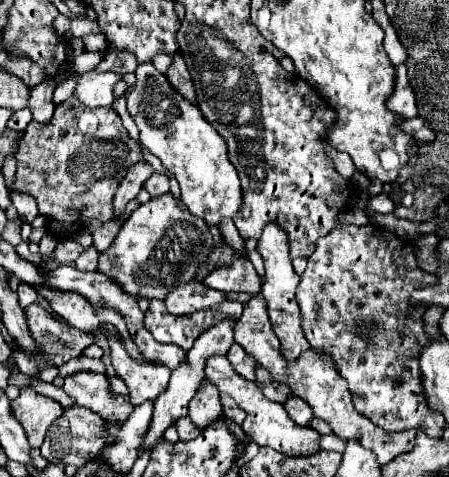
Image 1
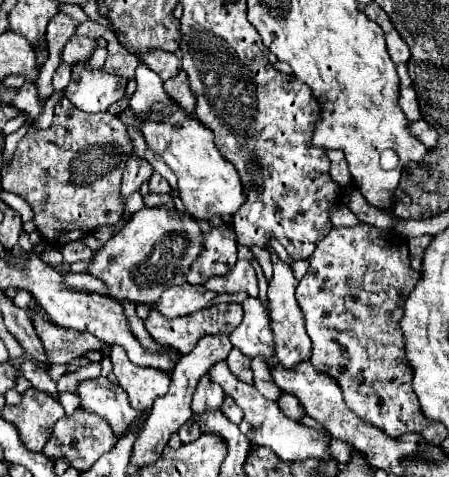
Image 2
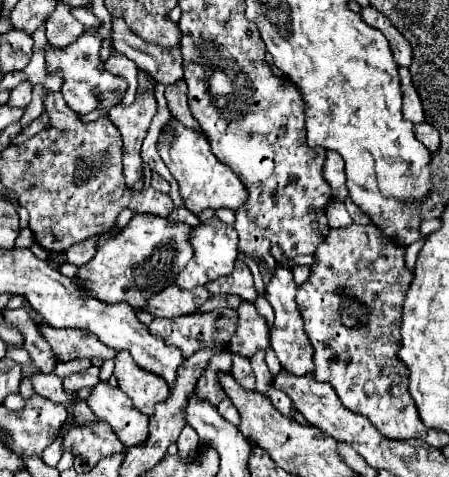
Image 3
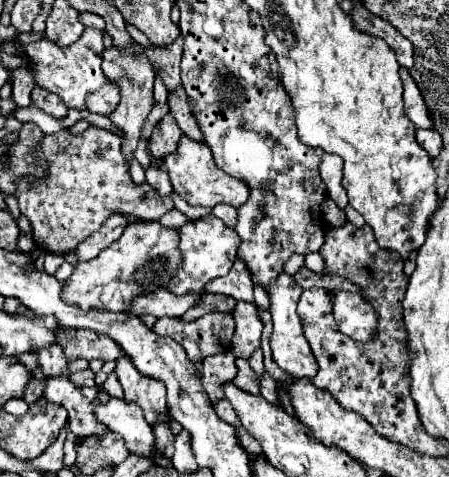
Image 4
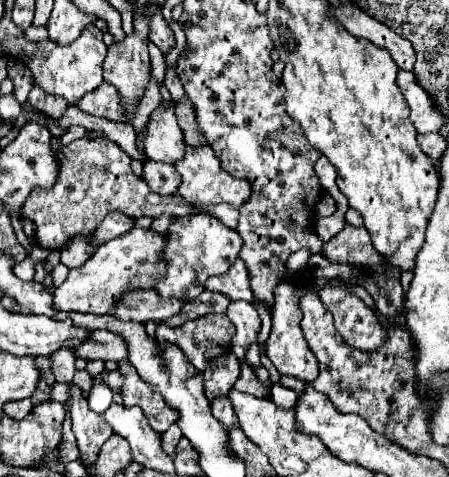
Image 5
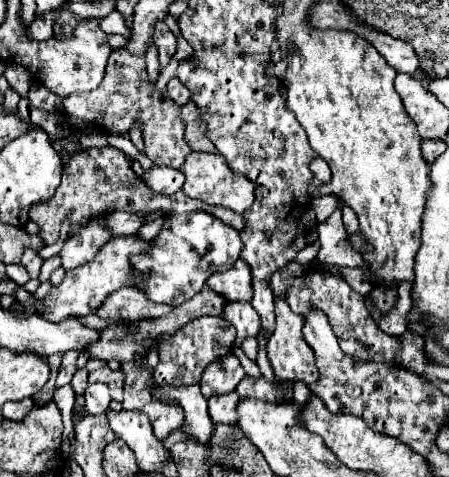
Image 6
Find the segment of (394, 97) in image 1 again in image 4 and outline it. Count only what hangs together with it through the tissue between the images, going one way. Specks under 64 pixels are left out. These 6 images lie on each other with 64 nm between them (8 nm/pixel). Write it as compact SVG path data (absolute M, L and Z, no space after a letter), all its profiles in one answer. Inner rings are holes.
M400 68L400 78L404 84L404 112L406 112L406 116L416 124L416 128L432 128L432 120L430 120L428 108L424 104L424 98L406 68Z

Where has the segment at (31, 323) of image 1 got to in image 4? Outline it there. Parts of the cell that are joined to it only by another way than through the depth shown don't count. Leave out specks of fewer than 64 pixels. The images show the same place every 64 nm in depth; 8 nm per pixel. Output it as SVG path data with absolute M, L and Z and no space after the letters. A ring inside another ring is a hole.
M60 328L56 330L56 344L64 350L68 360L86 358L94 360L100 358L104 362L120 358L124 352L114 344L108 336L96 334L92 330L74 330L74 328Z

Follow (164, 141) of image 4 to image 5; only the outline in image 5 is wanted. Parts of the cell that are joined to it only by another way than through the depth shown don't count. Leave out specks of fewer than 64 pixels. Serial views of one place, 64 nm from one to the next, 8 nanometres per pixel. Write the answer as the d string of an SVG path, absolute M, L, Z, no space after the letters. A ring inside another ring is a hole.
M162 102L152 112L144 148L146 156L156 162L174 162L184 156L184 136L180 134L172 102Z

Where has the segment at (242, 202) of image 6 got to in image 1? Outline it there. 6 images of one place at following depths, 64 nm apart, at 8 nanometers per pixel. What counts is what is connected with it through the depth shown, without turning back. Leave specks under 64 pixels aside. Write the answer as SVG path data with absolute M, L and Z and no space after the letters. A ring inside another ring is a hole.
M152 62L136 68L136 84L128 94L128 112L140 130L140 142L158 156L176 176L184 206L204 218L210 226L218 226L222 218L232 218L242 205L242 189L238 172L228 158L228 146L216 128L204 118L198 104L192 104L168 84L168 76L156 72Z

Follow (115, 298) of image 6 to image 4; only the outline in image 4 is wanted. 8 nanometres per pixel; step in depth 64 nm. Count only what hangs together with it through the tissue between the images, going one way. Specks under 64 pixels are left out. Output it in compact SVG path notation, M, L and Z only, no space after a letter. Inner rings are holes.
M160 288L156 292L150 294L142 294L132 302L132 310L128 310L134 316L144 316L144 314L152 314L156 318L162 316L182 316L184 312L188 312L192 308L192 304L196 304L196 300L200 300L200 296L176 296L174 292L168 292L166 288Z

